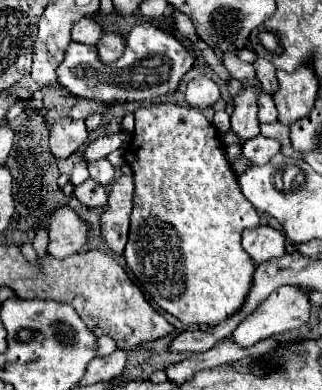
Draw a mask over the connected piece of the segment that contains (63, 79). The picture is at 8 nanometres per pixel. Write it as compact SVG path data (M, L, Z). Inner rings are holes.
M140 22L130 30L124 54L114 64L102 64L96 46L70 42L62 64L56 68L58 82L76 98L118 104L118 102L148 102L170 96L178 90L184 74L194 66L194 54L170 32Z

